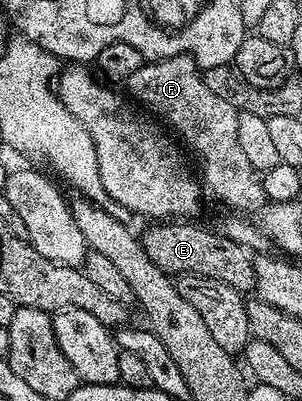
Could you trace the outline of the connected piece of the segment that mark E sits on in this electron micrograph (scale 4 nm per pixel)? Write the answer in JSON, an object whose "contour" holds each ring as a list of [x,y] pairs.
{"contour":[[[162,221],[150,225],[140,238],[144,245],[144,253],[148,253],[151,261],[159,269],[171,277],[179,275],[203,275],[212,281],[224,281],[232,289],[243,293],[255,290],[258,278],[254,268],[252,253],[244,245],[236,245],[228,236],[217,230],[208,231],[204,227],[196,227],[192,221]]]}

